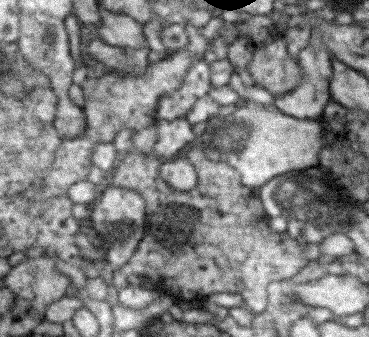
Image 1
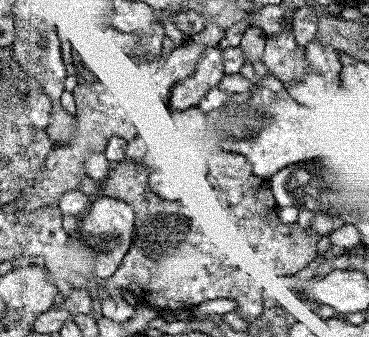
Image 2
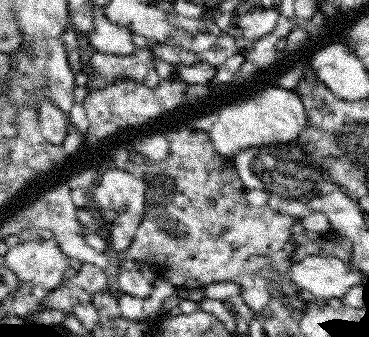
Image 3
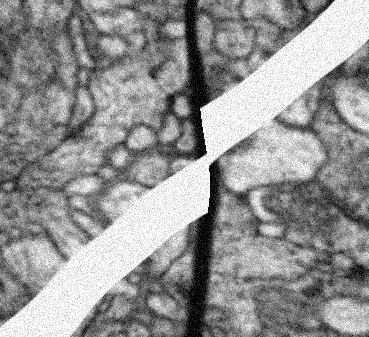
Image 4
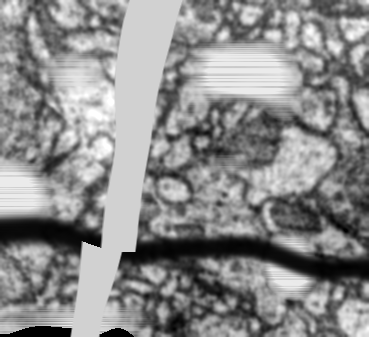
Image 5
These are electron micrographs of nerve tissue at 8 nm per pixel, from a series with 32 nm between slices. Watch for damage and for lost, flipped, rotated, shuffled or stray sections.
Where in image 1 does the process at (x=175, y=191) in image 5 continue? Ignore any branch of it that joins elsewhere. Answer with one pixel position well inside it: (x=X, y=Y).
(x=179, y=172)

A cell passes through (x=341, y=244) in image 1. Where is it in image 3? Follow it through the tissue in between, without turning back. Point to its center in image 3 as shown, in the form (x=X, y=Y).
(x=317, y=222)

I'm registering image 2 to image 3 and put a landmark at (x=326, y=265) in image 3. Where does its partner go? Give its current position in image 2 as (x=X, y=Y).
(x=350, y=281)

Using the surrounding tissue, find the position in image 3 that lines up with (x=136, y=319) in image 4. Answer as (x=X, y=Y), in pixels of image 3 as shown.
(x=108, y=295)

